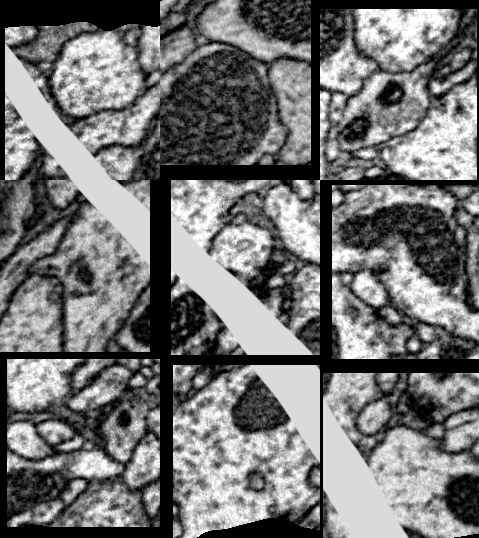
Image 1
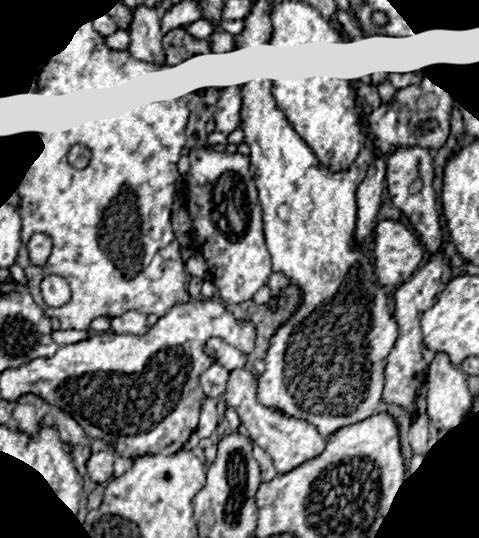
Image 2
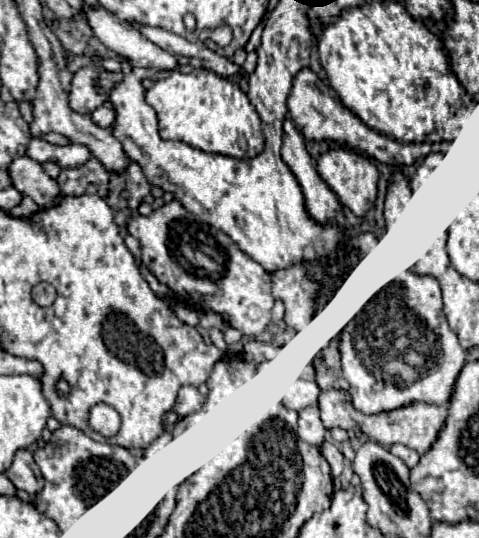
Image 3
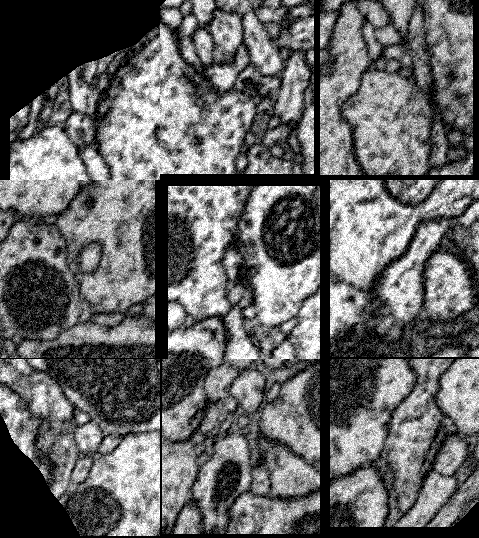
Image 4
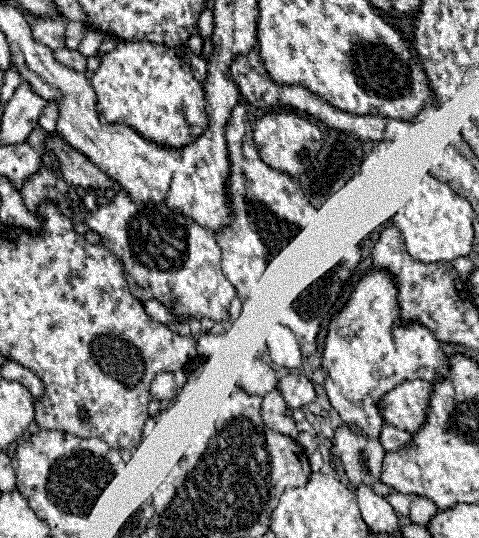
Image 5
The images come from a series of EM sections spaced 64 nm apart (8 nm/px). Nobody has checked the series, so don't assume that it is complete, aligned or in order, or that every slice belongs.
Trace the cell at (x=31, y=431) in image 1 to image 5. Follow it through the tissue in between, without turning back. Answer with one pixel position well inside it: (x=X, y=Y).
(x=21, y=116)

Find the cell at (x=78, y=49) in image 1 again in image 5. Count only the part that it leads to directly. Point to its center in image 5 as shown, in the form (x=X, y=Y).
(x=437, y=224)

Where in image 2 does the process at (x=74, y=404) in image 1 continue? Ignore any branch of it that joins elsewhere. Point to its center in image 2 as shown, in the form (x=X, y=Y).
(x=227, y=119)

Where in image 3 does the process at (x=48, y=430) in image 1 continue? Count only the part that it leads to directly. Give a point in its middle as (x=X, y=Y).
(x=103, y=119)

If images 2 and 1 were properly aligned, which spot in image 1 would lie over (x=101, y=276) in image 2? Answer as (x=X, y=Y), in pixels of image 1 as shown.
(x=356, y=344)

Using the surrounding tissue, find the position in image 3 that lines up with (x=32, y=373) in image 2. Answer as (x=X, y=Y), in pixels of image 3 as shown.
(x=167, y=527)

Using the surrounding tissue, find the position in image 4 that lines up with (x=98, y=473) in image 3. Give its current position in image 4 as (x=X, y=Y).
(x=43, y=286)

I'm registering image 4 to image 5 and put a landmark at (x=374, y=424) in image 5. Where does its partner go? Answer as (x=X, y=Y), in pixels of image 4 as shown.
(x=262, y=468)

